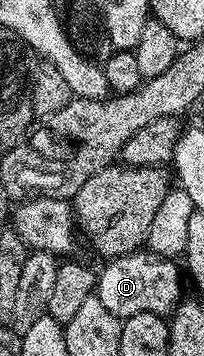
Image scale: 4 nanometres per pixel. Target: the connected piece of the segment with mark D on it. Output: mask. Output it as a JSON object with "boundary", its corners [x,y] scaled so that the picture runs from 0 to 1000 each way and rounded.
{"boundary":[[[676,702],[613,719],[549,722],[520,742],[534,744],[475,764],[466,826],[525,871],[598,899],[711,876],[814,890],[897,840],[892,756],[868,756],[843,728],[809,728],[725,702]]]}

